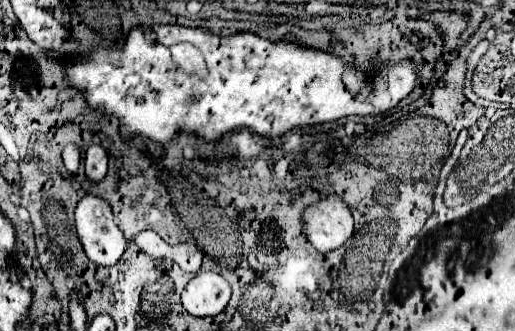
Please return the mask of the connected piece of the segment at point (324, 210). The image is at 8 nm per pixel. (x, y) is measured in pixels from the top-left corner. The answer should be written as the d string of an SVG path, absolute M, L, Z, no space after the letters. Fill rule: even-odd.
M327 197L303 213L305 235L321 253L339 249L353 235L353 217L339 197Z

